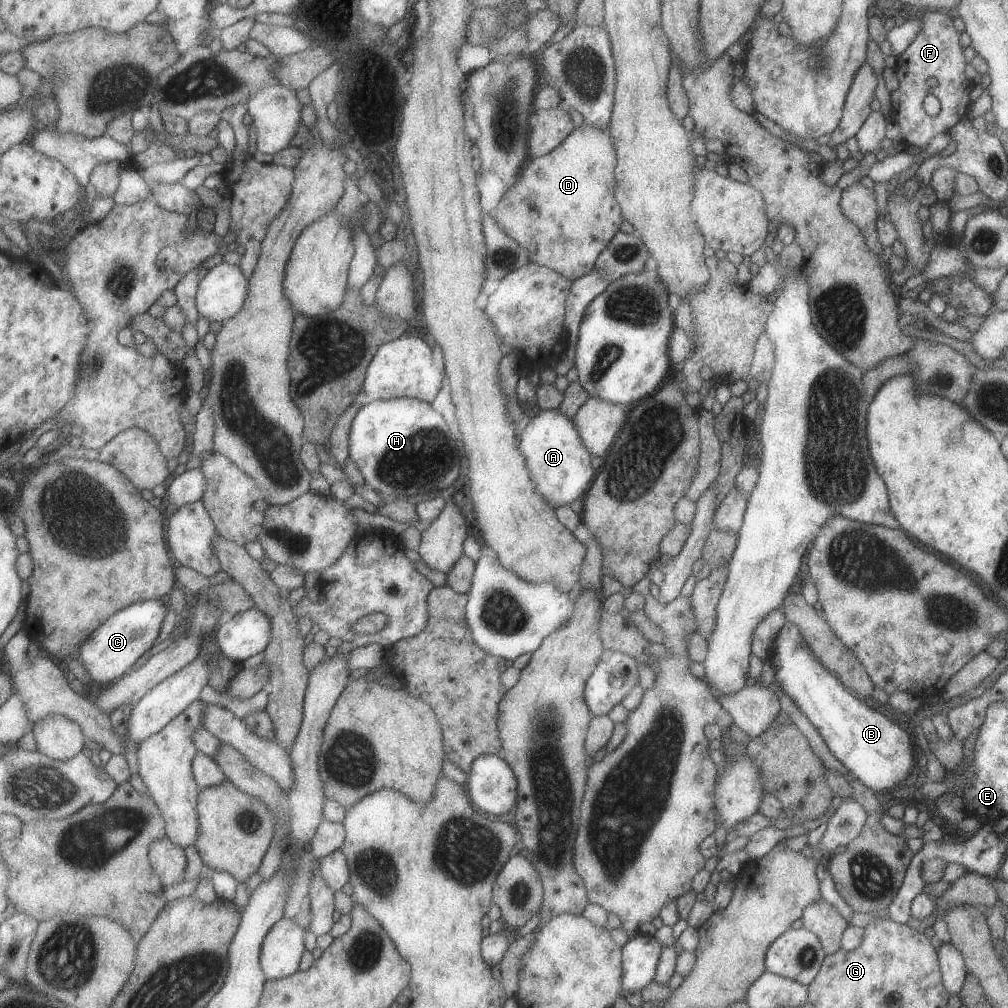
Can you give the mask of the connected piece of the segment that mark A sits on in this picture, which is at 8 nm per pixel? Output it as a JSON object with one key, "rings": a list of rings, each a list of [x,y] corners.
{"rings":[[[540,409],[522,423],[521,432],[520,448],[536,491],[550,502],[554,510],[565,504],[569,506],[575,498],[582,498],[595,472],[573,421],[557,409]]]}

